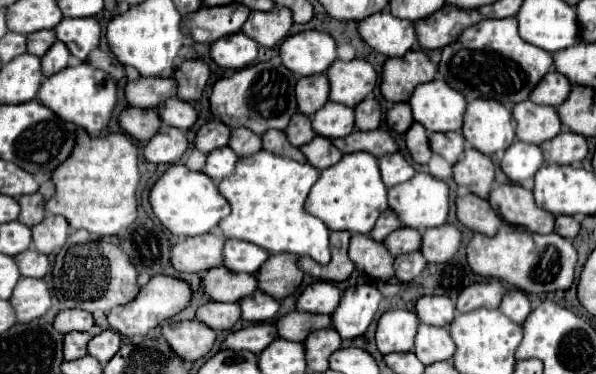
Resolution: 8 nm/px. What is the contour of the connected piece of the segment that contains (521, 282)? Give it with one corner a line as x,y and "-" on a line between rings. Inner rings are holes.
502,222
500,232
496,236
474,234
466,250
470,268
484,276
496,278
508,284
518,286
528,294
548,294
554,290
568,290
574,284
574,272
578,254
570,240
560,234
534,234
526,228

